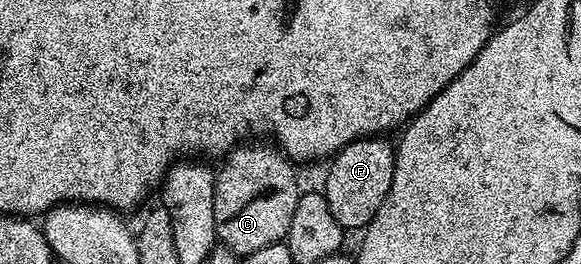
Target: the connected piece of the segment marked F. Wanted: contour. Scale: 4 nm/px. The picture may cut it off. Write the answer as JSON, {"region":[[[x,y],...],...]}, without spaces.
{"region":[[[382,135],[360,137],[335,153],[329,162],[331,165],[326,173],[324,196],[328,207],[332,207],[332,215],[336,218],[336,223],[340,223],[343,231],[365,230],[366,224],[373,219],[376,211],[380,211],[392,187],[395,146],[391,142],[389,145],[386,140],[387,138]]]}

